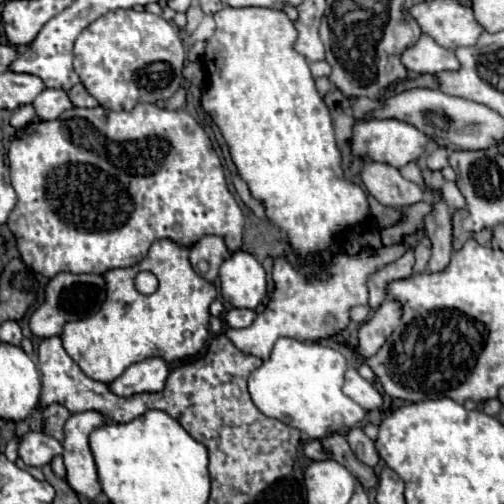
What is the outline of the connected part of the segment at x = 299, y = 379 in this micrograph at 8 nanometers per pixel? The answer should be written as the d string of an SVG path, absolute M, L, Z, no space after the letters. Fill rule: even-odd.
M279 338L271 350L271 356L249 376L249 392L255 406L263 414L305 432L309 438L323 438L325 434L341 432L343 428L353 428L365 418L365 410L341 392L345 370L347 360L339 350L333 350L323 344L303 344L299 340Z

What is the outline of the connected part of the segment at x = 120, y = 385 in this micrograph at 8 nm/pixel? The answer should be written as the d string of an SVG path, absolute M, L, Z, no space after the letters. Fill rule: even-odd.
M149 358L139 364L133 364L117 380L109 384L111 392L117 396L131 398L133 394L143 392L161 392L167 380L169 368L161 358Z

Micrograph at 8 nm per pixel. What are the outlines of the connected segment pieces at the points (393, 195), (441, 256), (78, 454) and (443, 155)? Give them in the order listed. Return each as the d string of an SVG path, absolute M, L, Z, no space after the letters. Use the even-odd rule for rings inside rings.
M365 162L361 170L361 180L371 196L375 196L387 208L405 208L417 204L425 198L423 190L405 180L397 168L381 162Z
M433 200L435 210L425 216L425 234L433 244L433 254L429 260L429 272L441 272L453 254L451 246L451 214L443 200Z
M95 410L71 414L65 424L63 460L67 468L67 482L77 494L87 496L89 500L101 494L95 460L89 450L89 434L103 424L105 424L103 414Z
M435 148L427 158L425 158L425 166L429 170L443 170L447 166L447 152L443 148Z

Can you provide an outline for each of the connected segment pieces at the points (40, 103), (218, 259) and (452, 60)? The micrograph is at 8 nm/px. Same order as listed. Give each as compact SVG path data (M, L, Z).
M47 88L33 100L33 108L39 120L55 120L61 112L71 108L71 100L67 92Z
M205 236L191 250L193 268L206 280L217 280L219 266L229 258L229 250L221 236Z
M421 34L421 38L401 54L401 62L415 74L437 74L443 70L459 68L459 60L455 58L455 54L439 46L427 34Z

